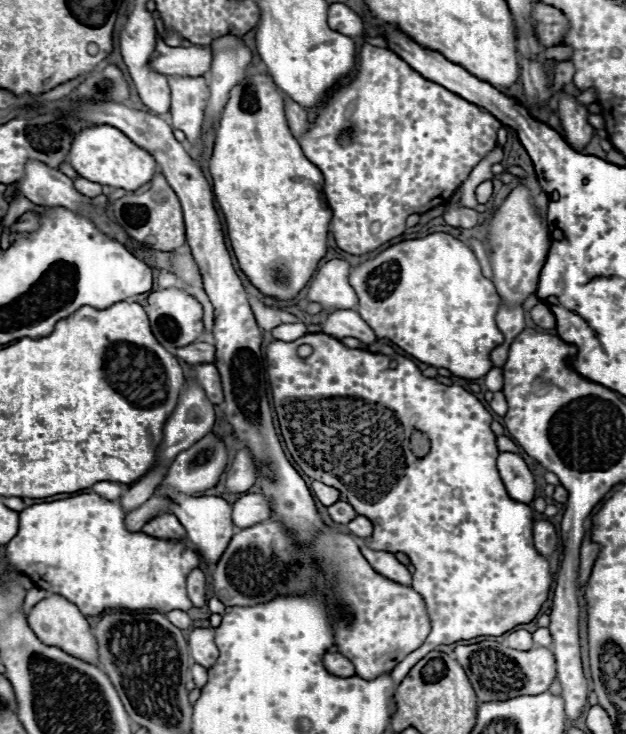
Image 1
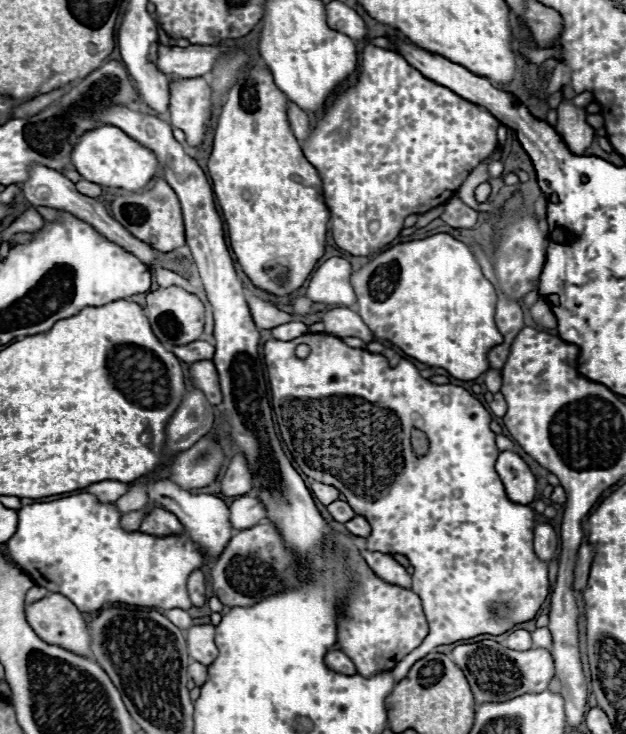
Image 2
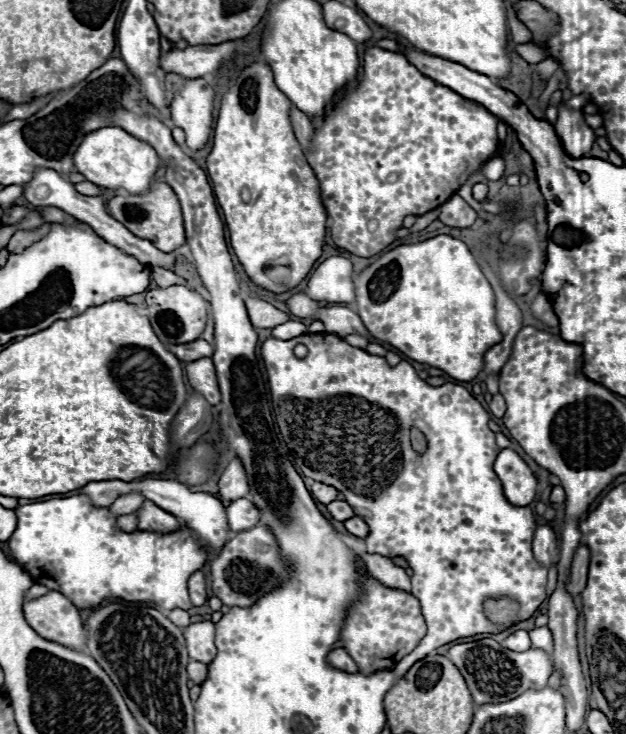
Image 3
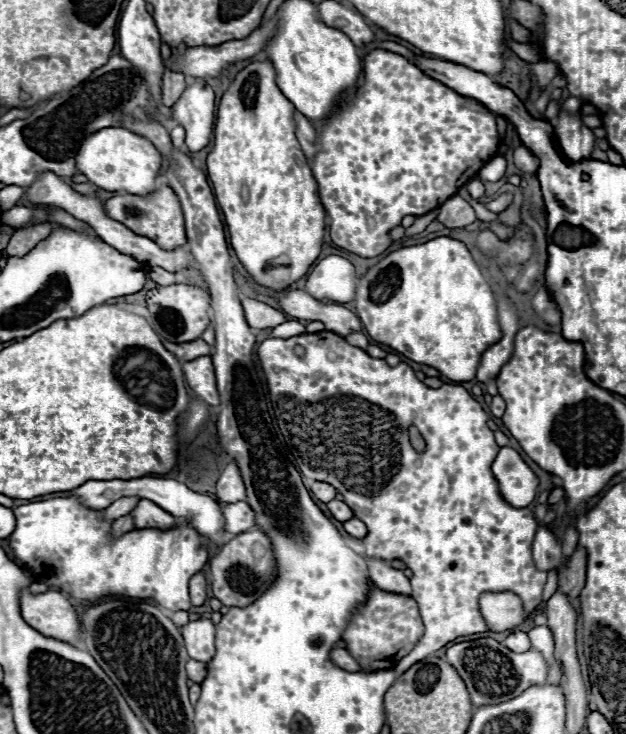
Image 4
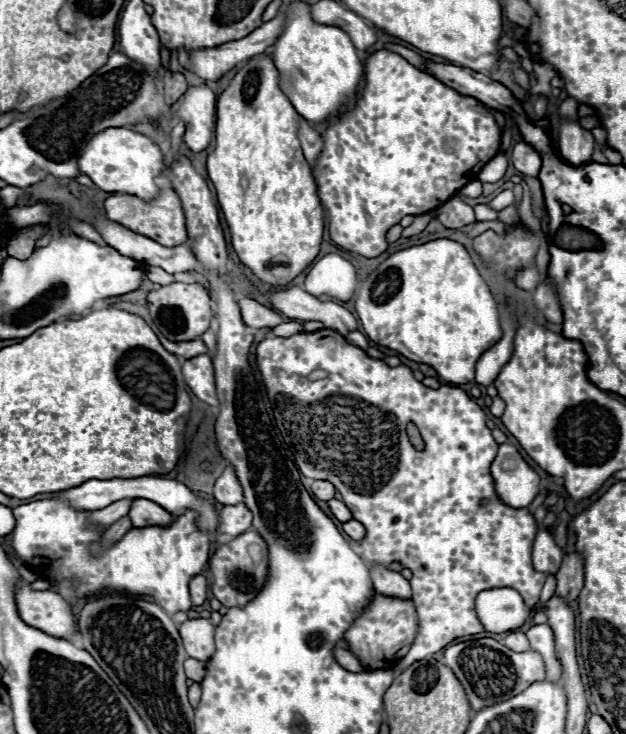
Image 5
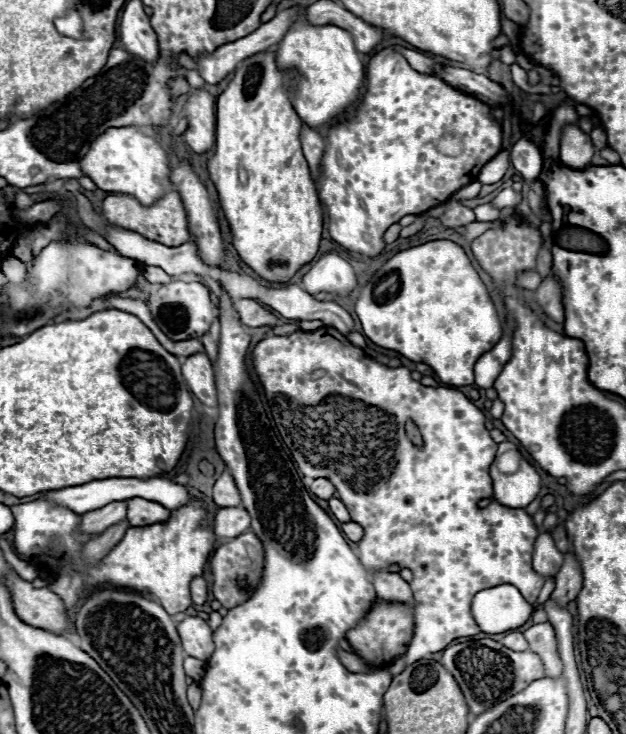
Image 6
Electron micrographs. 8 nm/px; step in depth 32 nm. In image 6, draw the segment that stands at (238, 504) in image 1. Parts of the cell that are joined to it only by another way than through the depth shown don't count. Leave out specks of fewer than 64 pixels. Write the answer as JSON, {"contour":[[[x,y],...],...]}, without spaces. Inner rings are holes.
{"contour":[[[220,508],[214,518],[214,534],[218,538],[236,538],[250,528],[250,514],[242,508]]]}

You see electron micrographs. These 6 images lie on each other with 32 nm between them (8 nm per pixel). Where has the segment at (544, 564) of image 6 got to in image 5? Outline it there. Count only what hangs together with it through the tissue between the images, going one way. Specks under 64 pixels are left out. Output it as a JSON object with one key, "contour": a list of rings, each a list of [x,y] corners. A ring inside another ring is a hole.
{"contour":[[[540,530],[534,540],[534,552],[532,552],[534,568],[544,574],[556,574],[562,566],[562,558],[564,552],[556,546],[552,534],[548,530]]]}

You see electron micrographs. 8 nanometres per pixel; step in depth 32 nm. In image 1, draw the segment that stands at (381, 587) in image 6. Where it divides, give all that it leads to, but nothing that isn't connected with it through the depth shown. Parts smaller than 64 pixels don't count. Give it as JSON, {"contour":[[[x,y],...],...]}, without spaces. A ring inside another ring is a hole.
{"contour":[[[362,548],[364,558],[368,560],[368,564],[384,578],[398,582],[402,586],[410,586],[412,582],[412,574],[406,570],[404,564],[400,564],[392,552],[380,552],[380,550],[370,550],[370,548]]]}

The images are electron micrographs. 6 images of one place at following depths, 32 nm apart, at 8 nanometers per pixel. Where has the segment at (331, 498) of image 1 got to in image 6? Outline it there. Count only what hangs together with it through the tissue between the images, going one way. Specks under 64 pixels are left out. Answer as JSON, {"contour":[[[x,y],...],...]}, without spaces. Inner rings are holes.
{"contour":[[[316,478],[310,486],[310,492],[322,500],[330,500],[334,496],[334,486],[326,478]]]}

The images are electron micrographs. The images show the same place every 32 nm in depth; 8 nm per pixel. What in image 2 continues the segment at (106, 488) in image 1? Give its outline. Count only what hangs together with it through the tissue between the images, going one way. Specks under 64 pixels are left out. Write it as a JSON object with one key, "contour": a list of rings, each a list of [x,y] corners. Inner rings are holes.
{"contour":[[[102,480],[102,482],[94,482],[94,484],[86,486],[84,492],[96,496],[98,502],[112,504],[112,502],[116,502],[122,494],[126,494],[130,488],[134,488],[136,484],[138,484],[138,482],[124,484],[124,482],[114,482],[114,480]]]}

